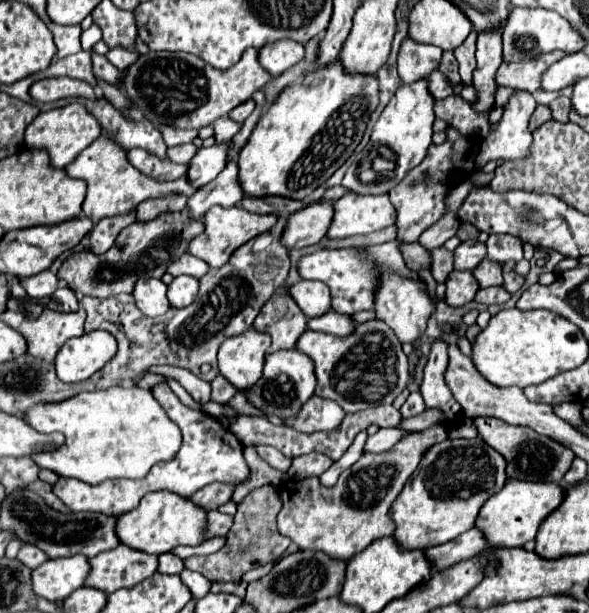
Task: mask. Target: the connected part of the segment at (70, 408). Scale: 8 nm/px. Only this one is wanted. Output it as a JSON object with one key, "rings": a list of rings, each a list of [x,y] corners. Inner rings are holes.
{"rings":[[[138,385],[84,391],[60,403],[42,403],[32,407],[24,419],[40,433],[62,431],[66,435],[60,449],[32,455],[36,465],[52,469],[62,477],[74,477],[94,485],[118,477],[140,479],[154,463],[174,459],[182,443],[180,429],[164,413],[152,391]]]}

